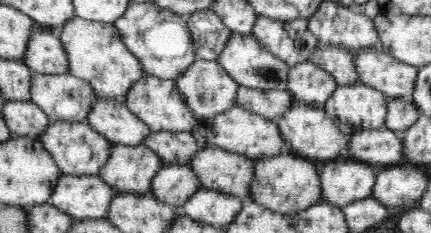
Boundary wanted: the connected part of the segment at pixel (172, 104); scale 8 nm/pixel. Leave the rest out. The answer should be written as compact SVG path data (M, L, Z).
M144 75L127 91L124 104L136 118L150 128L150 132L192 132L199 123L186 107L175 86L175 80Z

